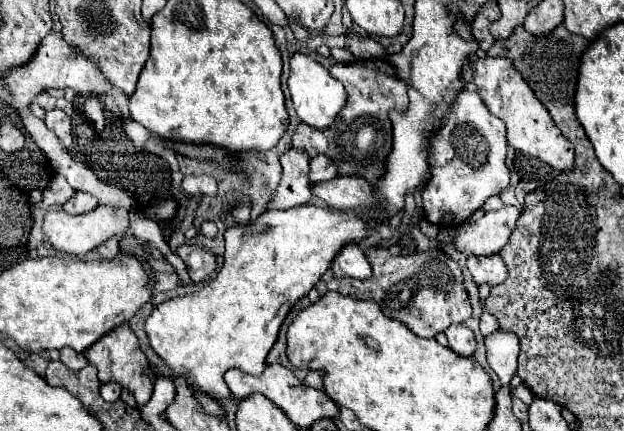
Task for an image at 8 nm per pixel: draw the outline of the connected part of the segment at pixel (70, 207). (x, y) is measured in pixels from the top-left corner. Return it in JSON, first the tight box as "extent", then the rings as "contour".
{"extent":[63,191,99,215],"contour":[[[75,191],[75,195],[63,205],[63,209],[65,209],[69,215],[79,215],[79,213],[93,211],[97,205],[99,205],[99,201],[97,201],[95,195],[85,193],[85,191]]]}

